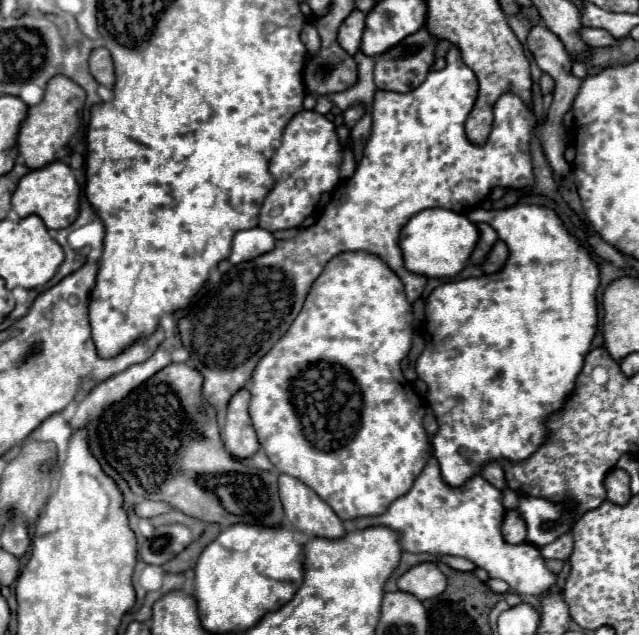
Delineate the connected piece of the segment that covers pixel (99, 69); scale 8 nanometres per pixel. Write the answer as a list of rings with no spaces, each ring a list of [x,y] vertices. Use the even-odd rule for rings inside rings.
[[[98,47],[92,51],[90,55],[90,73],[94,75],[94,79],[112,89],[114,87],[114,81],[116,81],[116,73],[114,73],[114,63],[112,63],[112,57],[110,57],[110,51],[106,47]]]

